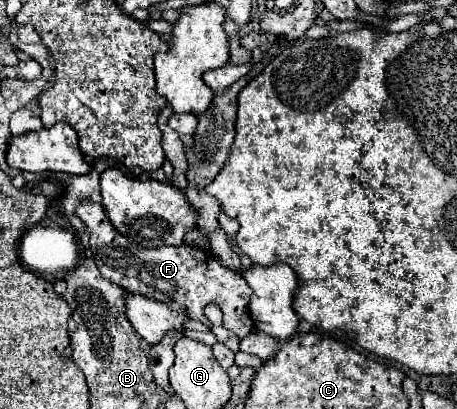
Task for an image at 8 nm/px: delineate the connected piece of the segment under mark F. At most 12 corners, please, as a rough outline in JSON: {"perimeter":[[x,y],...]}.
{"perimeter":[[81,200],[97,268],[127,292],[175,300],[243,340],[253,294],[241,274],[187,244],[143,248]]}

